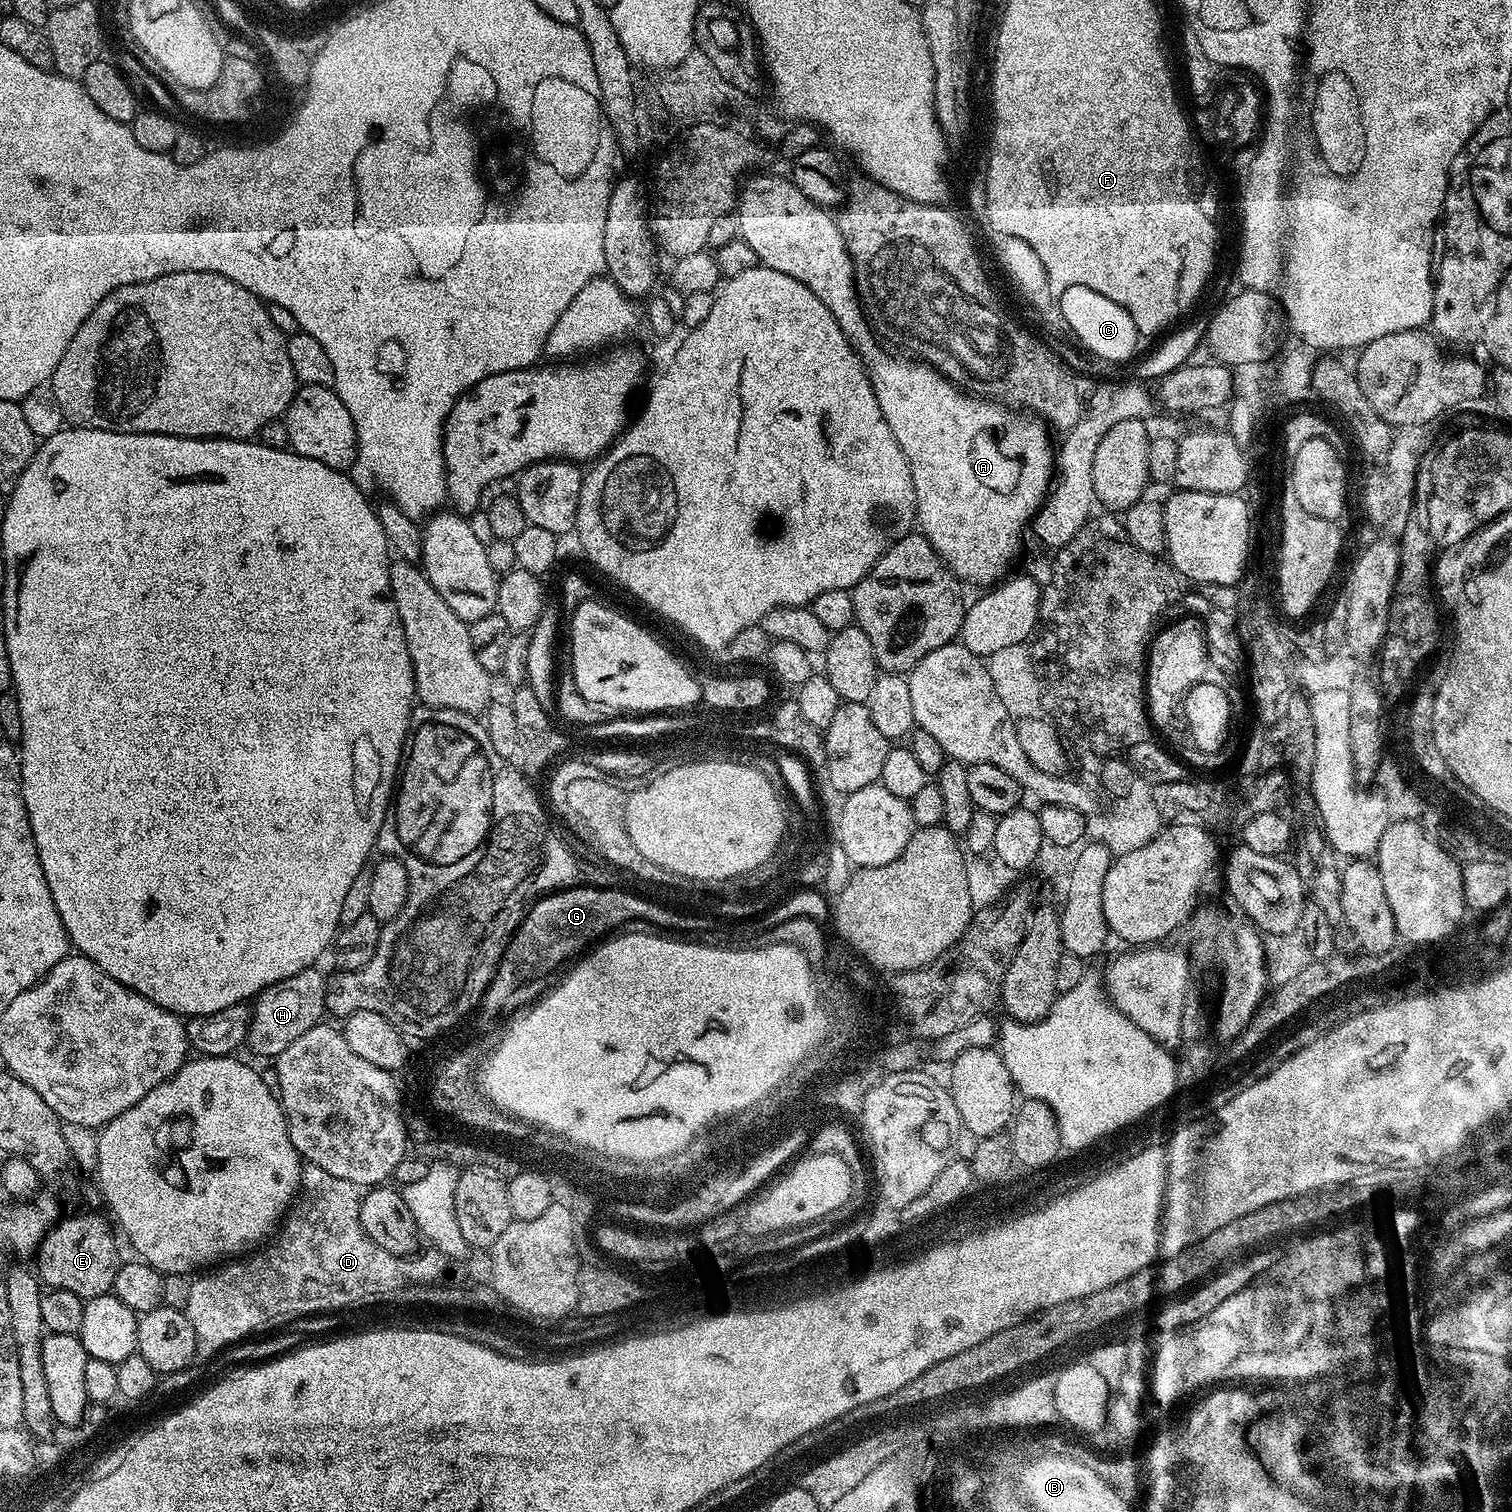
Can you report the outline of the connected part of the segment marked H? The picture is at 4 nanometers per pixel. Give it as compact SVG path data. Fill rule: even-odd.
M313 966L299 971L298 974L264 989L255 997L250 1010L251 1022L248 1024L248 1050L251 1049L269 1060L273 1059L284 1052L299 1036L321 1023L326 1014L325 990L328 980L317 970L318 968Z

